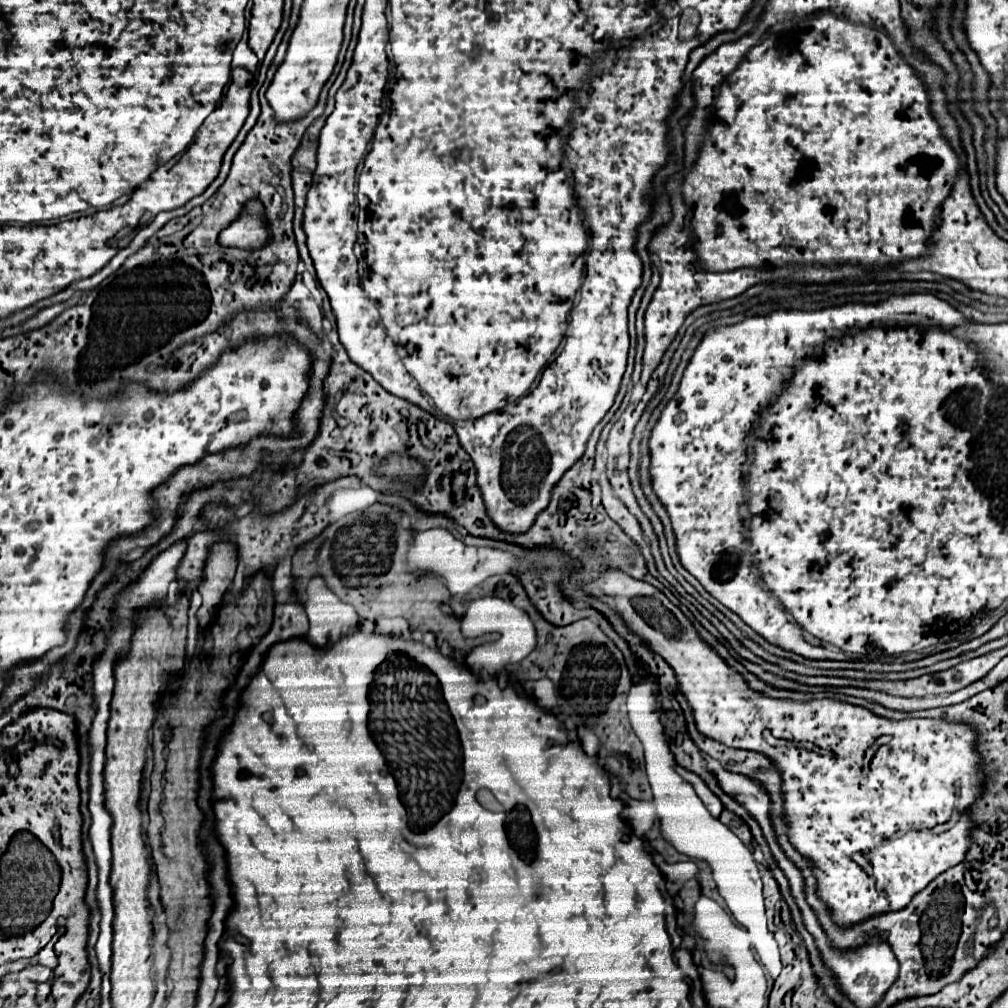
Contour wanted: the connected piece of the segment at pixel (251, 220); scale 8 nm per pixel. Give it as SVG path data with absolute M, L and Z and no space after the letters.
M251 201L241 217L221 231L219 243L225 247L259 249L269 239L269 227L265 225L265 209L259 201Z

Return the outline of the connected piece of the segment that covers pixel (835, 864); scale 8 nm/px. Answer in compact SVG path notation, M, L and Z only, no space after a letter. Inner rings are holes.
M609 567L597 579L585 583L583 591L617 611L625 625L639 635L653 653L661 655L673 667L679 691L693 709L699 733L727 747L757 751L773 759L773 765L777 765L777 771L781 773L783 817L789 827L787 837L795 851L811 863L817 879L817 897L823 899L835 925L847 929L869 917L905 909L915 893L929 885L933 877L965 859L971 845L971 831L975 827L969 811L985 791L987 783L987 773L981 769L983 759L975 749L977 733L971 725L945 719L889 721L863 707L833 699L797 703L763 697L749 689L743 677L697 637L683 613L653 585ZM639 597L659 599L677 617L681 625L679 637L667 637L649 627L633 607L633 599ZM853 853L861 853L869 859L871 875L851 859Z

